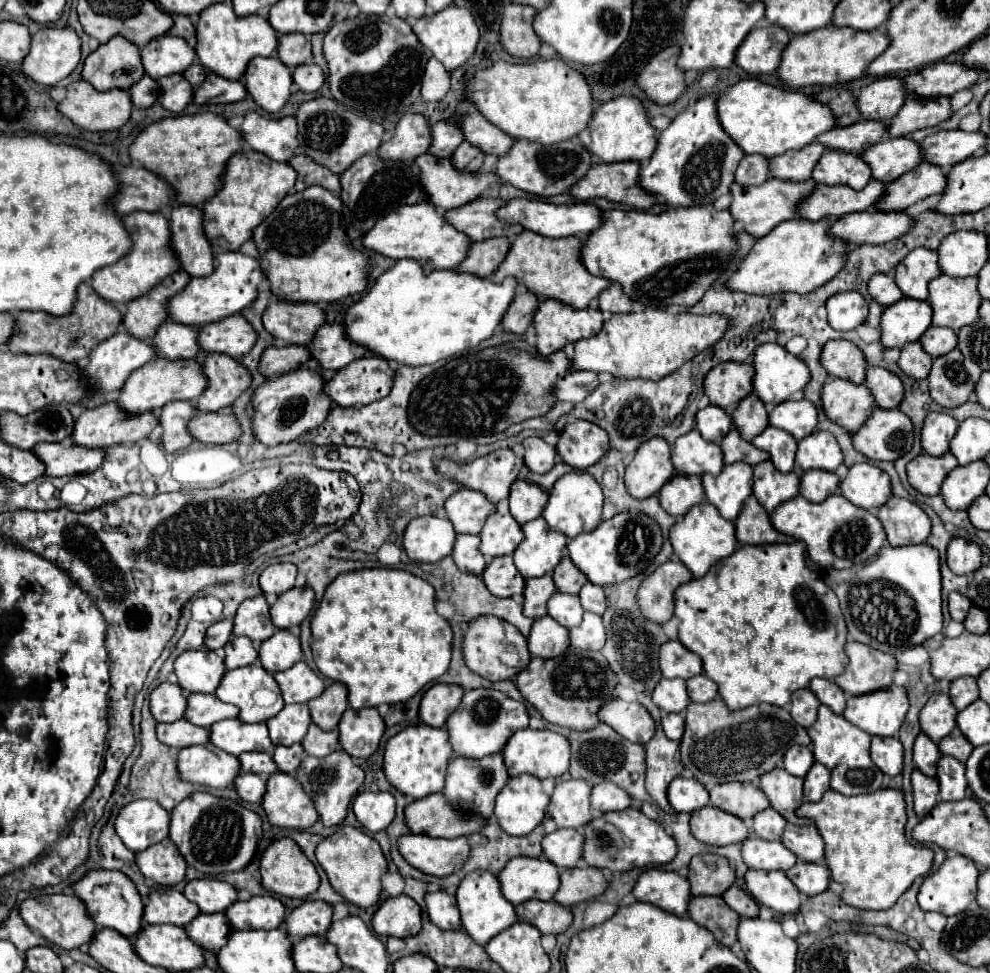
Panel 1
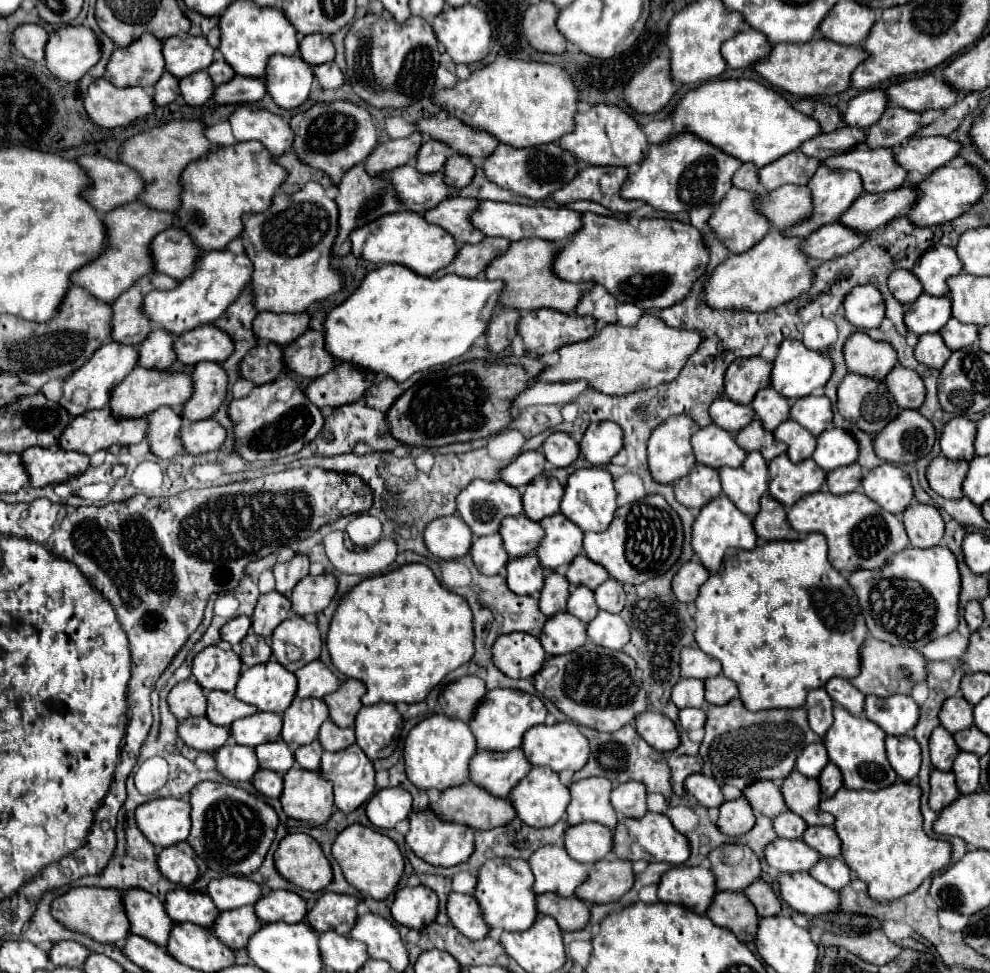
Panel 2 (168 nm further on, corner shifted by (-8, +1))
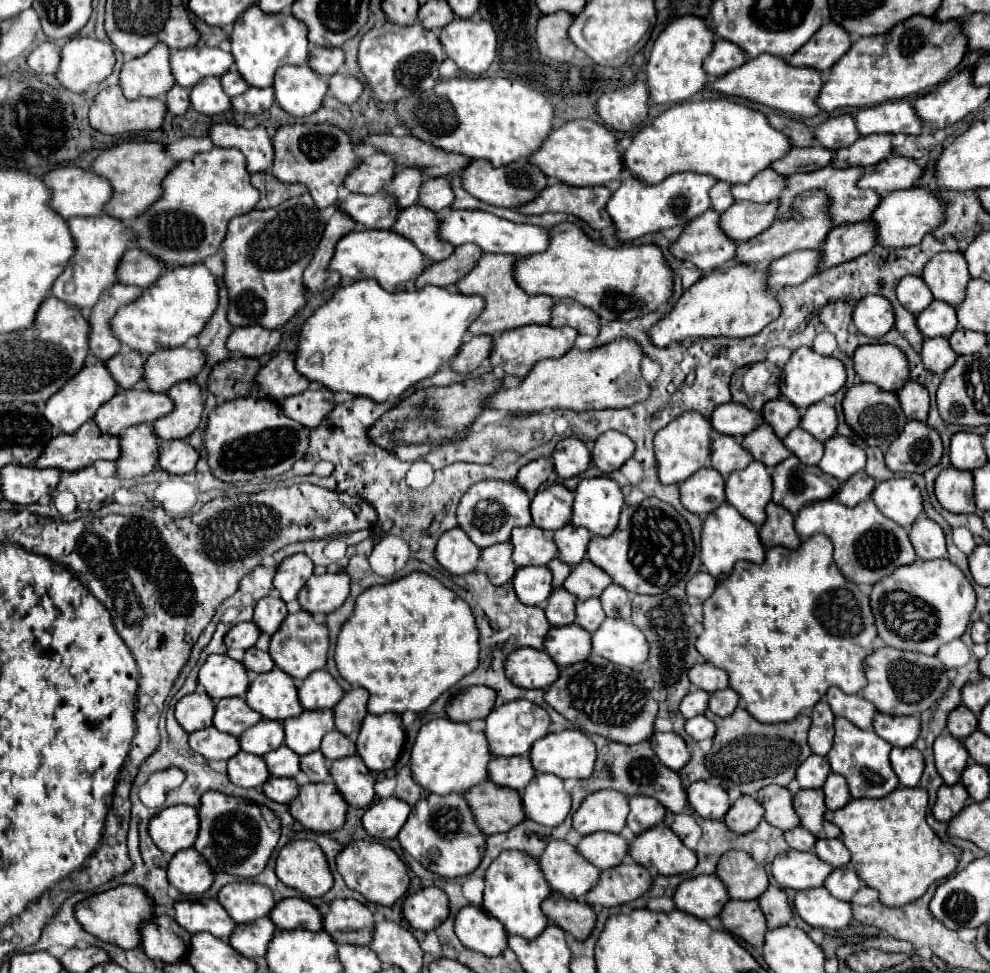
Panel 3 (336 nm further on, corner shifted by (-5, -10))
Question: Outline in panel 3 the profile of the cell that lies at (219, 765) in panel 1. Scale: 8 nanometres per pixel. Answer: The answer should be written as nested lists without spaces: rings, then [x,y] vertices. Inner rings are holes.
[[[239,751],[233,759],[229,759],[227,775],[239,787],[257,787],[269,779],[269,769],[263,757]]]

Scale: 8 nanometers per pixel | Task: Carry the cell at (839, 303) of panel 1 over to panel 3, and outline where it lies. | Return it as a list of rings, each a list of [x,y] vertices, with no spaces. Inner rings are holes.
[[[867,295],[855,305],[853,323],[863,335],[881,339],[895,325],[895,313],[891,301],[881,295]]]

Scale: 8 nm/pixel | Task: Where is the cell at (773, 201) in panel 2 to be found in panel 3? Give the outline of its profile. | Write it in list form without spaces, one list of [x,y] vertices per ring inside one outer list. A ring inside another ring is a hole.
[[[777,201],[757,205],[757,203],[733,203],[729,211],[721,213],[721,229],[729,239],[735,243],[753,239],[761,231],[765,231],[773,221],[777,213]]]

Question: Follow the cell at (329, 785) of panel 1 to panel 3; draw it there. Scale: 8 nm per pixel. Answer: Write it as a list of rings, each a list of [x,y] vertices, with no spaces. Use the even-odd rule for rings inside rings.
[[[359,755],[333,761],[331,777],[349,805],[367,807],[375,797],[375,773],[363,763]]]

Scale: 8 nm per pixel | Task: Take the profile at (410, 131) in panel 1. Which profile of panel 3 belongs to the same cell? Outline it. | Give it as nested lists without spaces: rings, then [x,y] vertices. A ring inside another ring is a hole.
[[[373,153],[371,157],[365,157],[343,181],[345,189],[351,193],[361,195],[373,195],[379,193],[385,185],[391,183],[395,175],[395,163],[393,157],[383,153]]]

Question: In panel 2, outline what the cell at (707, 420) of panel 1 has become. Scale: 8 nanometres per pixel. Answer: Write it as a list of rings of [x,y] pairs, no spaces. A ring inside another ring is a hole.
[[[718,398],[716,402],[710,404],[710,418],[716,426],[724,428],[730,434],[736,434],[738,430],[752,422],[754,410],[750,406],[736,404],[728,398]]]

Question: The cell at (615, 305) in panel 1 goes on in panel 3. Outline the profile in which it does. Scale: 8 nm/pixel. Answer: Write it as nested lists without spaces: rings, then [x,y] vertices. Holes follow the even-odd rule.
[[[561,299],[551,309],[551,321],[549,321],[549,325],[551,327],[569,325],[575,331],[579,331],[581,335],[597,337],[601,321],[599,321],[599,317],[593,311],[589,311],[581,303],[573,301],[573,299]]]

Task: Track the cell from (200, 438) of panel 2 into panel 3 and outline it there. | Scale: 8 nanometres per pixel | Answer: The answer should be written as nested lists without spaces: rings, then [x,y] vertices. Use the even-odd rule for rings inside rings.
[[[161,441],[157,467],[171,475],[185,475],[195,469],[199,453],[187,441]]]

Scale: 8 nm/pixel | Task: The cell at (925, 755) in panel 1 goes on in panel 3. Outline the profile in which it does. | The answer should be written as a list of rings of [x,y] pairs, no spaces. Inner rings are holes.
[[[945,733],[935,739],[933,751],[935,751],[935,765],[937,765],[937,771],[943,777],[943,781],[947,785],[959,783],[961,773],[969,761],[969,753],[965,751],[963,741]]]

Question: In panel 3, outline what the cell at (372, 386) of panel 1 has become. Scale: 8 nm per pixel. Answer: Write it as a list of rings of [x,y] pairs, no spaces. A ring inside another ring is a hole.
[[[307,389],[299,395],[283,399],[279,407],[289,419],[295,419],[307,429],[313,429],[335,407],[335,401],[333,393],[329,393],[327,389]]]

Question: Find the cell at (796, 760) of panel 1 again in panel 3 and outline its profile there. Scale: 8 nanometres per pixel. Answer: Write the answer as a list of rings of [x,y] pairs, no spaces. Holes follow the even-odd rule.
[[[809,755],[809,759],[805,759],[805,763],[801,763],[801,767],[797,769],[797,781],[801,789],[817,789],[823,787],[829,771],[831,769],[825,757]]]

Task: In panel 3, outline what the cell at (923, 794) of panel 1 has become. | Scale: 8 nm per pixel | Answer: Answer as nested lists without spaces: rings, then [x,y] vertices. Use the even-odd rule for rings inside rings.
[[[957,783],[957,785],[943,785],[937,793],[937,803],[933,807],[933,815],[937,821],[951,821],[969,801],[967,789]]]

